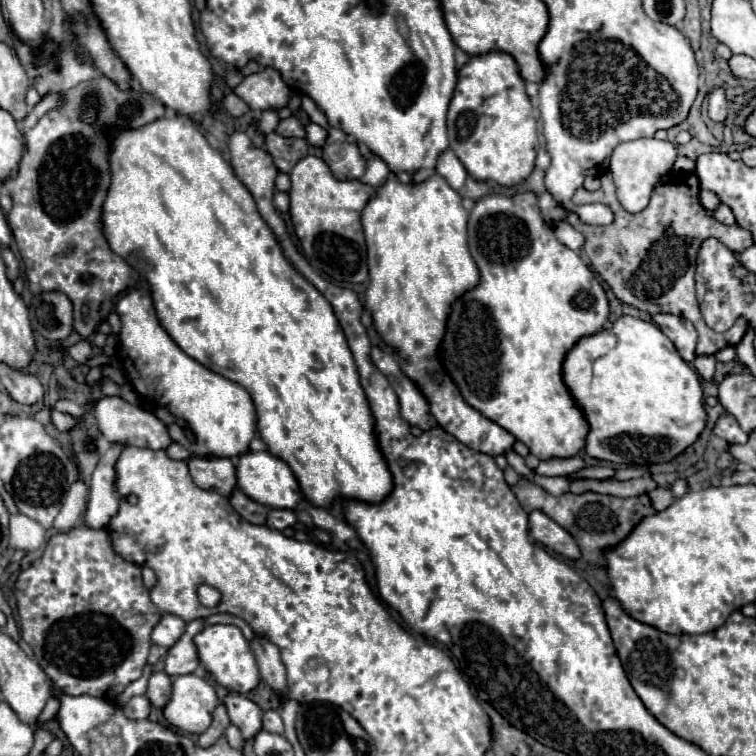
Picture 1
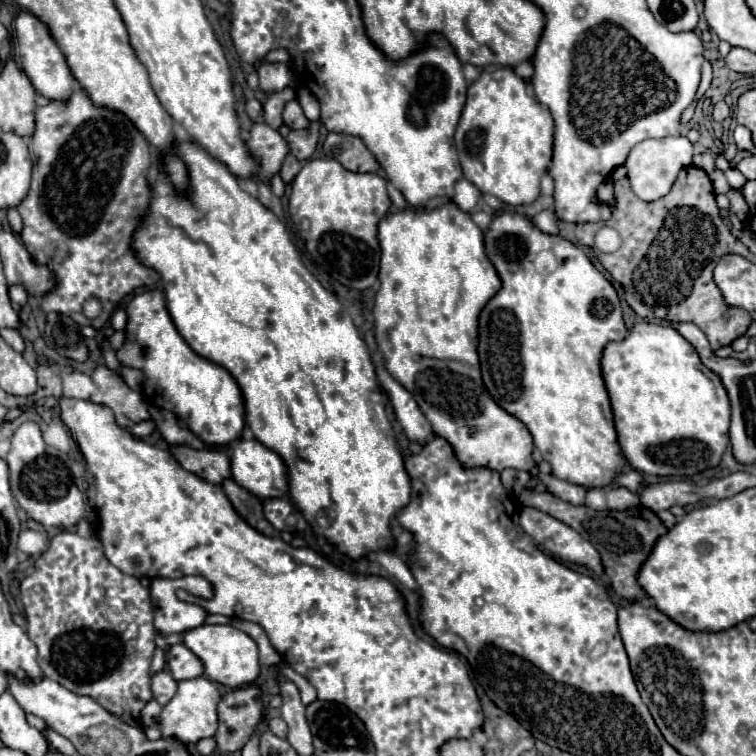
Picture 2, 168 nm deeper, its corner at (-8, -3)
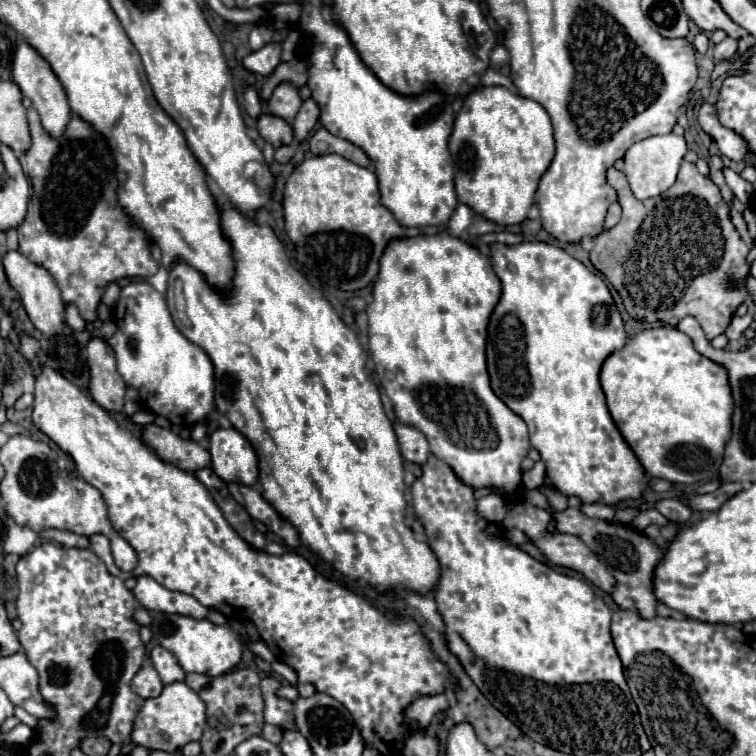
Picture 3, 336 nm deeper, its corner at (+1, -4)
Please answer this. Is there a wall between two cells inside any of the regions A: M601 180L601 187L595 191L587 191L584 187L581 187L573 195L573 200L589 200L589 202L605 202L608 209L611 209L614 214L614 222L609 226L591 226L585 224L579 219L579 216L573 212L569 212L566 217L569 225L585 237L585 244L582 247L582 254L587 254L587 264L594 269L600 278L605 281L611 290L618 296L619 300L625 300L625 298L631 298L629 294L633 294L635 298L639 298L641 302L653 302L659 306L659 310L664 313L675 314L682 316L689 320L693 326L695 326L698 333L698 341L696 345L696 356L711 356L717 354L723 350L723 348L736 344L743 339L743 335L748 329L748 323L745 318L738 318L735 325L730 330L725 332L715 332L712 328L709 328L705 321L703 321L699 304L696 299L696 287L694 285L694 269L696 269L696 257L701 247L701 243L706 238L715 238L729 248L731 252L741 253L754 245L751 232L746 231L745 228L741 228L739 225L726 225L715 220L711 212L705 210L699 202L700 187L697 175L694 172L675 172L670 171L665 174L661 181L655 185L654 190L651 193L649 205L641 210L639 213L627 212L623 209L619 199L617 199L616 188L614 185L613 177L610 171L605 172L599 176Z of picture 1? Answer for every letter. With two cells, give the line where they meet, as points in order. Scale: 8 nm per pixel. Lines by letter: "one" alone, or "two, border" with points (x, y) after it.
A: one

